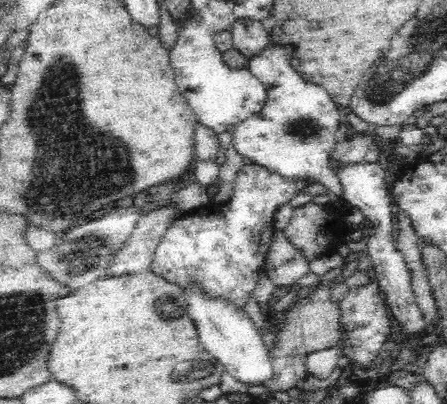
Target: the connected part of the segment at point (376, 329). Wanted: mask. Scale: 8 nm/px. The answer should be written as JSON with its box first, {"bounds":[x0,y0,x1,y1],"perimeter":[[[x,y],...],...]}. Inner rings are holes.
{"bounds":[338,280,392,368],"perimeter":[[[372,280],[367,286],[348,290],[338,304],[341,309],[340,330],[346,331],[344,356],[351,363],[358,363],[360,368],[370,368],[390,335],[392,317],[385,304],[385,296],[377,282]]]}

